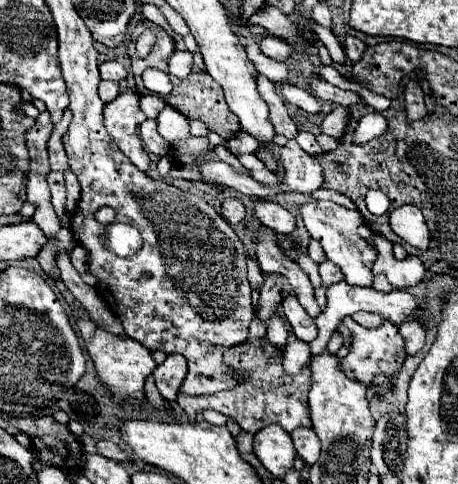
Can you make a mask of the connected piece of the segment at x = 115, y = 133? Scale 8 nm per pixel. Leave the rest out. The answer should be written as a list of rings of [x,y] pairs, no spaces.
[[[136,89],[122,91],[112,103],[104,105],[104,127],[118,149],[140,169],[150,169],[150,157],[144,151],[138,125],[146,119],[140,109],[140,95]]]

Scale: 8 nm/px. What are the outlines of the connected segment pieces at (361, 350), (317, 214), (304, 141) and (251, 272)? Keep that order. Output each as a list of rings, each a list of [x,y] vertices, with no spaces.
[[[342,319],[344,327],[350,329],[352,333],[352,345],[350,345],[350,351],[348,355],[342,359],[342,371],[352,377],[352,379],[358,379],[360,383],[364,383],[366,387],[372,387],[374,385],[374,377],[378,373],[384,373],[384,375],[394,375],[404,357],[406,357],[406,349],[404,349],[404,339],[400,337],[396,325],[384,321],[378,329],[368,329],[368,327],[362,327],[358,325],[354,319]]]
[[[310,201],[310,203],[302,205],[300,213],[302,213],[304,225],[306,225],[310,237],[320,241],[326,257],[342,269],[346,281],[352,285],[372,287],[372,281],[374,281],[372,265],[376,261],[376,247],[372,247],[364,237],[358,235],[358,227],[364,225],[362,215],[358,211],[344,209],[332,201]]]
[[[300,131],[300,133],[296,135],[296,141],[298,141],[298,145],[300,145],[306,153],[322,153],[322,151],[324,151],[324,149],[316,143],[314,135],[308,133],[308,131]]]
[[[246,257],[246,263],[248,263],[248,279],[250,279],[250,285],[252,285],[252,303],[256,305],[258,303],[258,289],[264,283],[264,275],[262,275],[256,259]]]

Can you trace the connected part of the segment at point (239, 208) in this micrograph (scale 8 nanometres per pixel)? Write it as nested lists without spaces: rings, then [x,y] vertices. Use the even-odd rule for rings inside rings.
[[[228,199],[222,203],[222,209],[220,209],[220,215],[230,223],[230,225],[236,225],[244,219],[246,215],[246,209],[244,205],[238,201],[238,199]]]

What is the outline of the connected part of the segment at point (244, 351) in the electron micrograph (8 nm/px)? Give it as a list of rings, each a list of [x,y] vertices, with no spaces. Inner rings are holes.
[[[248,339],[236,347],[226,349],[224,363],[234,369],[236,373],[236,387],[228,391],[220,391],[216,395],[180,395],[178,393],[178,405],[194,417],[194,413],[200,413],[202,409],[216,409],[224,413],[226,417],[232,417],[244,431],[258,433],[262,427],[270,423],[280,423],[288,433],[296,427],[304,425],[310,427],[310,411],[308,411],[308,387],[312,383],[308,367],[302,369],[300,375],[292,377],[282,367],[282,349],[270,345],[266,339]],[[242,359],[248,359],[242,367]]]

